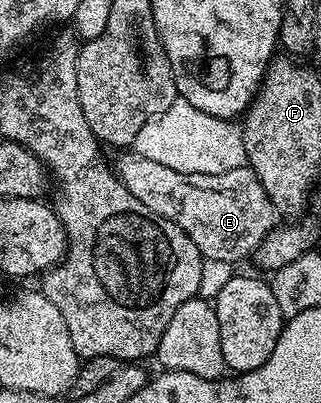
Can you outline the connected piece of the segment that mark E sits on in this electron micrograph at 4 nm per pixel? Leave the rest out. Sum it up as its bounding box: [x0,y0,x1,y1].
[115,153,275,263]

